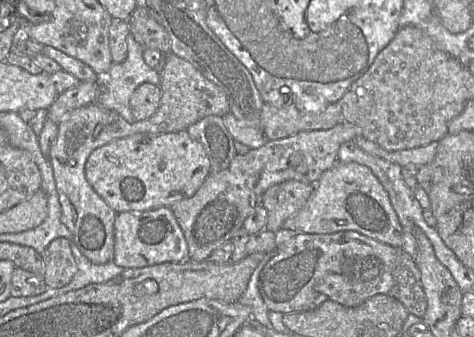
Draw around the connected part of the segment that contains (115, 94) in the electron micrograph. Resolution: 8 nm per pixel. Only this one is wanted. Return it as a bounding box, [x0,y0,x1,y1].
[96,33,160,122]

